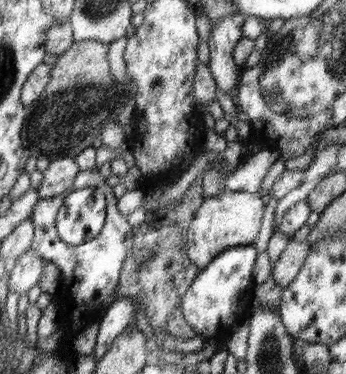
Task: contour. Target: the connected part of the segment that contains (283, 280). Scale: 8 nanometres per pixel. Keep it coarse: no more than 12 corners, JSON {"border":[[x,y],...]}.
{"border":[[291,238],[271,275],[281,289],[292,283],[311,244]]}

